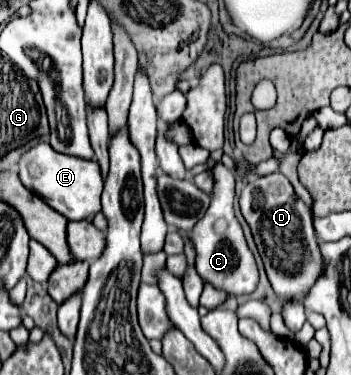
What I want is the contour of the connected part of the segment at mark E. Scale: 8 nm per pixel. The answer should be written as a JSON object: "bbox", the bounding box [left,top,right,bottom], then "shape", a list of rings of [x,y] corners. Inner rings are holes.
{"bbox":[20,143,102,221],"shape":[[[40,143],[24,153],[24,157],[20,159],[20,181],[26,189],[40,195],[52,209],[56,209],[70,221],[92,219],[96,213],[102,211],[102,175],[98,161],[56,153],[48,143]]]}

